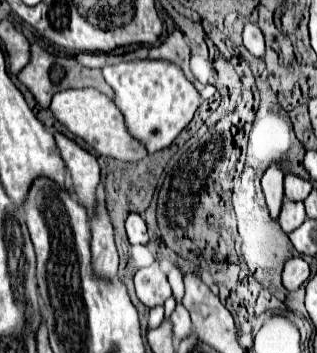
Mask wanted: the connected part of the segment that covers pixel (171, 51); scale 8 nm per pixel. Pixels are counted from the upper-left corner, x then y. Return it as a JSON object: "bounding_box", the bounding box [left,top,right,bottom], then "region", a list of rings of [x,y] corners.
{"bounding_box":[148,30,190,68],"region":[[[174,30],[160,46],[152,46],[148,48],[150,58],[162,58],[162,60],[170,60],[182,68],[188,66],[190,60],[190,50],[180,34],[180,30]]]}

